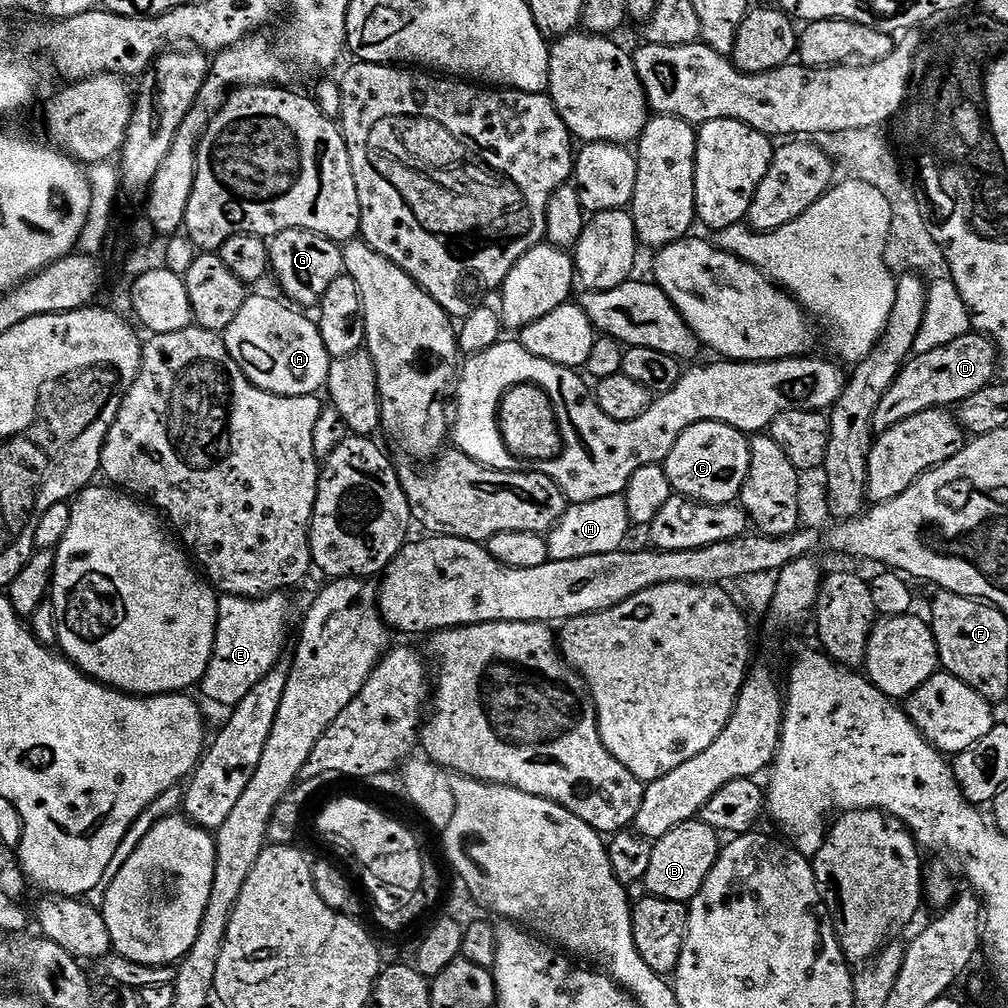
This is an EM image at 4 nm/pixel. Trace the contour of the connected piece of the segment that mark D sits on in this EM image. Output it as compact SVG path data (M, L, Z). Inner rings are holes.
M976 332L961 334L943 348L917 353L901 367L895 382L881 398L871 427L885 432L907 418L917 417L928 408L969 401L991 385L992 376L996 374L997 358L995 345L985 335Z

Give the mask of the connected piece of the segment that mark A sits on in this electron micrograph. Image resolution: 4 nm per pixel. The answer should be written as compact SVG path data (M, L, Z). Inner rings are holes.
M249 295L228 331L223 333L222 339L234 362L238 362L244 376L254 386L279 396L311 396L327 385L333 357L328 355L322 342L319 323L313 317L311 320L310 317L303 316L300 313L303 311L297 310L291 303L280 300L275 300L272 296Z

